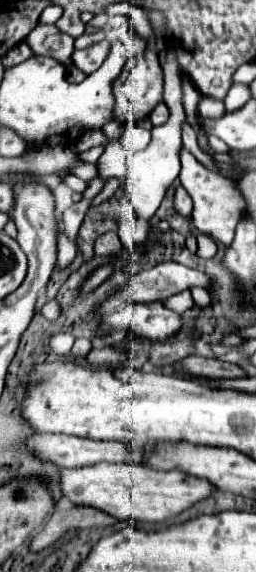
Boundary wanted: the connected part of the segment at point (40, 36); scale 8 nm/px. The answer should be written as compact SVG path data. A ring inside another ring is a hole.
M37 22L37 26L33 28L33 32L29 32L29 36L25 38L25 42L29 44L29 48L35 54L53 56L55 60L61 62L66 67L72 65L73 38L61 34L51 24Z

